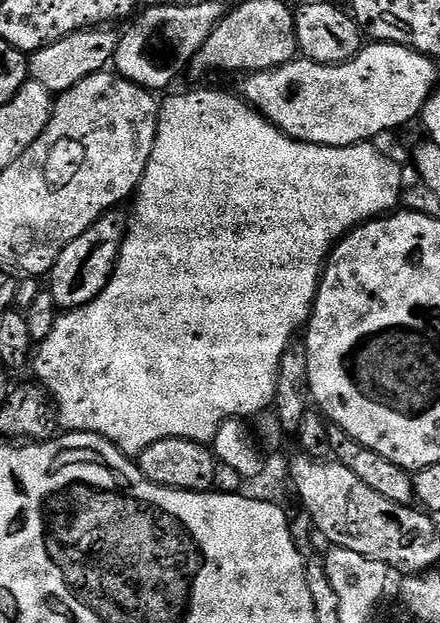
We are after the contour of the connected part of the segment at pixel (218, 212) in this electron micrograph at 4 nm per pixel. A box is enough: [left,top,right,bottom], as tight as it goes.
[32,92,402,458]

